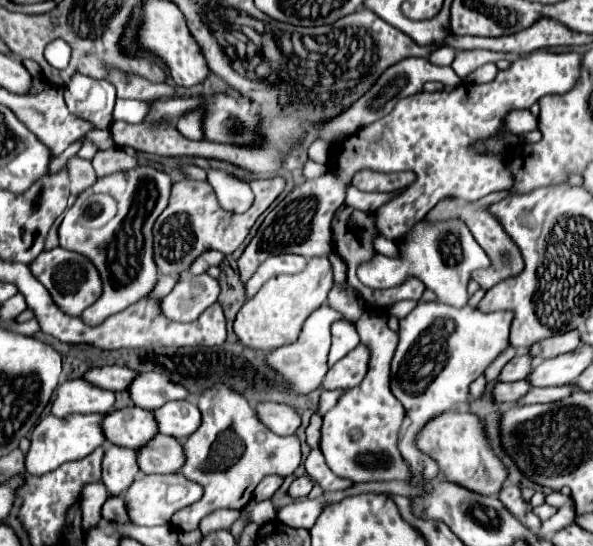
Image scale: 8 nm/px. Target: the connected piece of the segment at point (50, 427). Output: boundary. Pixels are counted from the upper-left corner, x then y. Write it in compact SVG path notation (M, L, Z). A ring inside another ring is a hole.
M52 414L38 420L38 424L30 432L30 450L26 454L26 470L34 476L56 470L60 464L70 460L80 460L88 456L94 448L102 446L106 438L98 428L98 420L102 416L86 416L86 414L70 414L66 418L56 418Z

